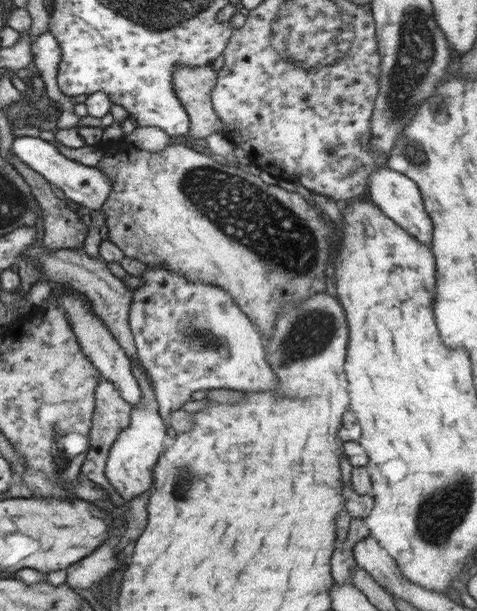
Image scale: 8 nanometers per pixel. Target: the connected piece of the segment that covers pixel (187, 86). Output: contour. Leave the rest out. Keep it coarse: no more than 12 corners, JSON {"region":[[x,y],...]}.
{"region":[[177,66],[172,84],[188,113],[188,134],[222,134],[212,106],[217,71]]}

